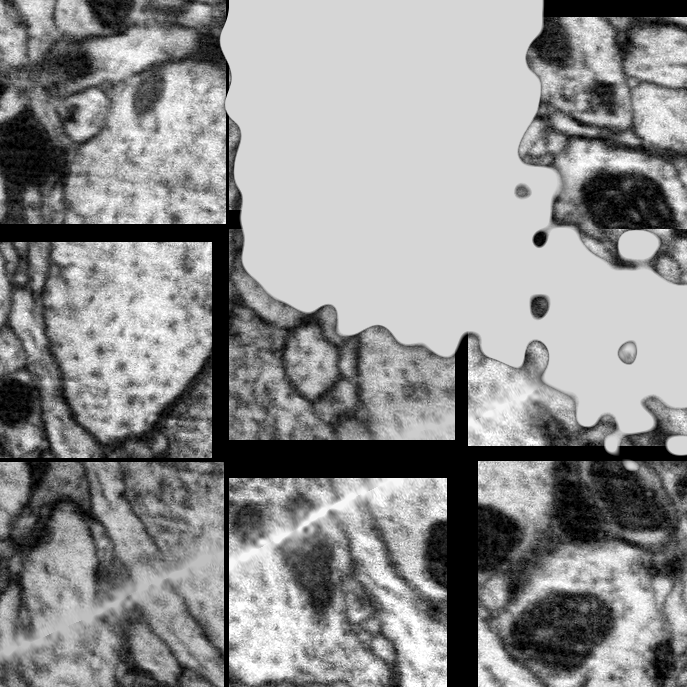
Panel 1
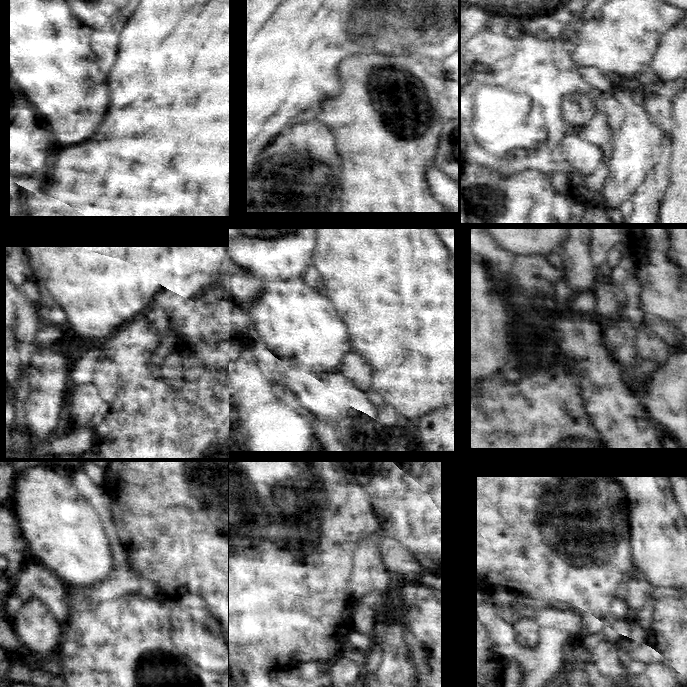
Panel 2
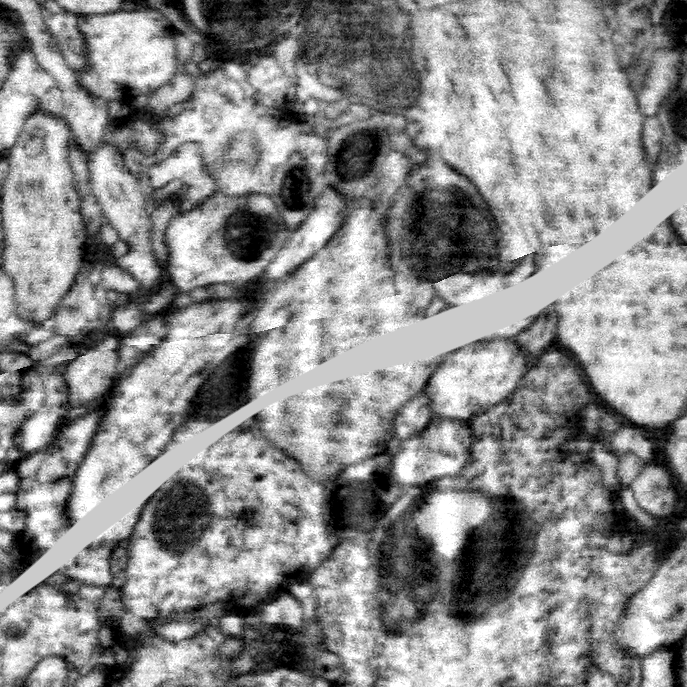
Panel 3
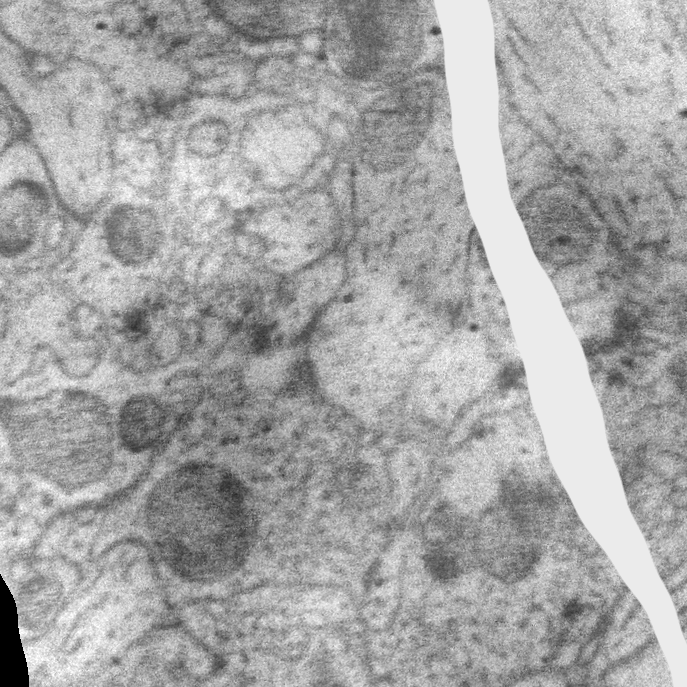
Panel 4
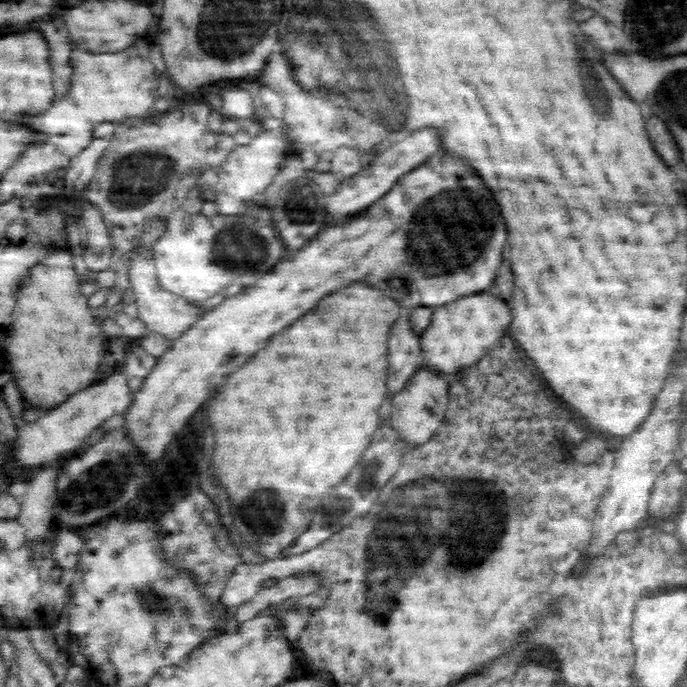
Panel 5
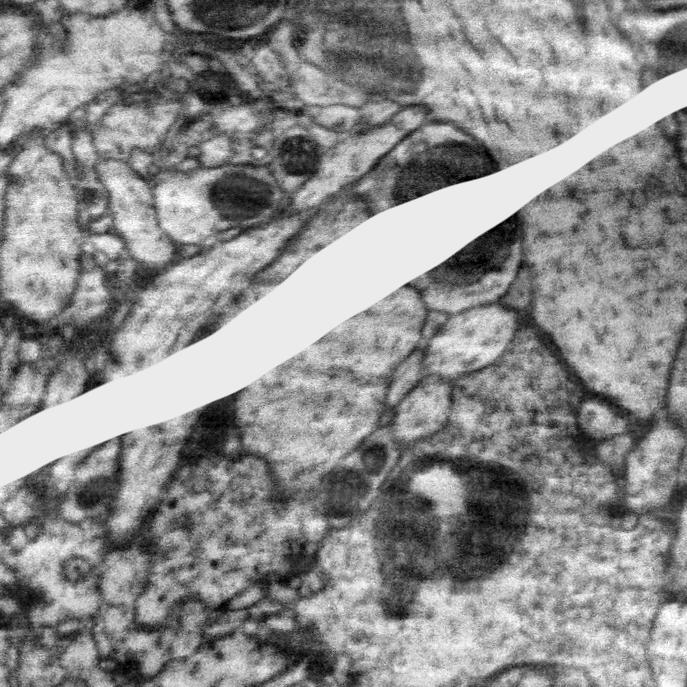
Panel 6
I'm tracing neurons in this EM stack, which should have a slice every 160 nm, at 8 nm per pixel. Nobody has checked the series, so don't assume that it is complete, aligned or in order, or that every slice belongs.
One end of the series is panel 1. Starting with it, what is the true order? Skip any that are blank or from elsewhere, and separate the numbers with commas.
1, 5, 6, 3, 2, 4

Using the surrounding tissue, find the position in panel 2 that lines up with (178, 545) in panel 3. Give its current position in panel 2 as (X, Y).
(576, 548)

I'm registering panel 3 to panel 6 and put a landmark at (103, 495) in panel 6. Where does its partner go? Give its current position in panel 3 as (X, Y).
(93, 457)

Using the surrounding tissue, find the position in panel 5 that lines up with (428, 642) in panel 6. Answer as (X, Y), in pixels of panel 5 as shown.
(413, 648)

